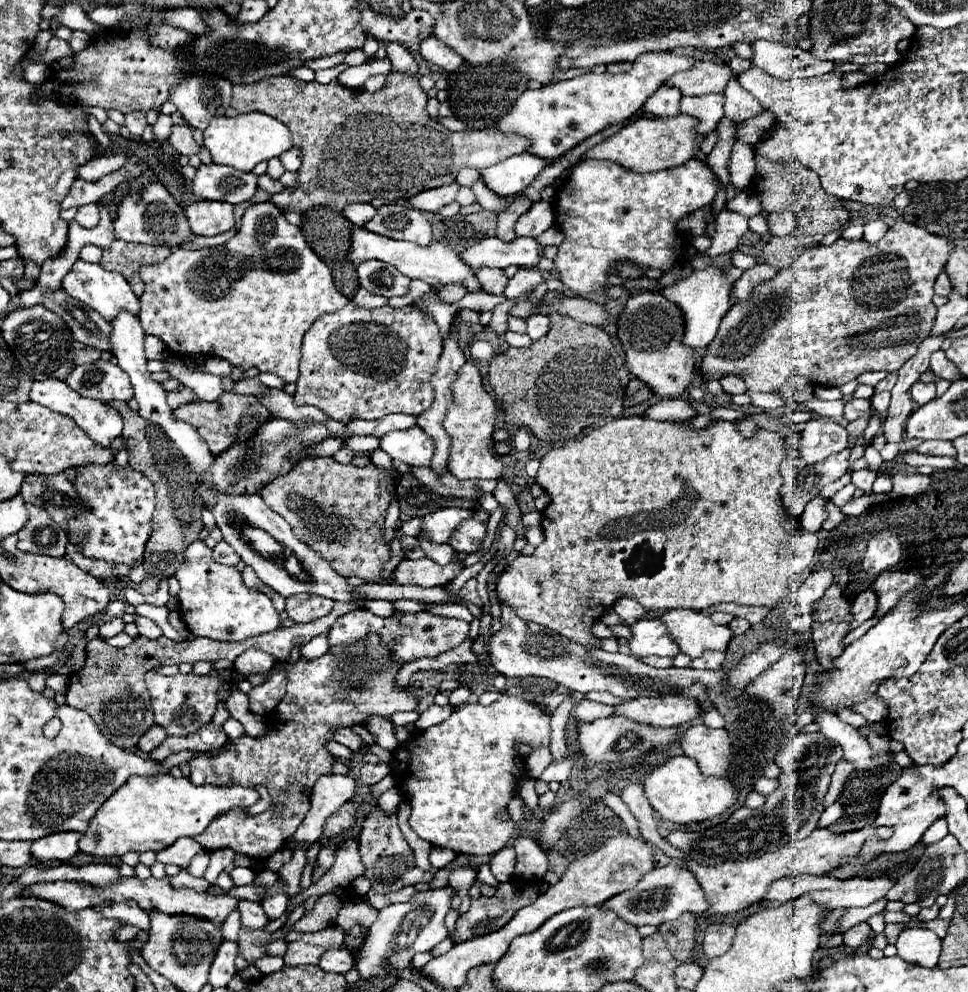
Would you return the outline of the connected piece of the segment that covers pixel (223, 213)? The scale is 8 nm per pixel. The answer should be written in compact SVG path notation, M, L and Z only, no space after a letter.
M193 202L187 206L185 216L189 220L191 232L201 236L215 236L233 228L233 206L227 202Z

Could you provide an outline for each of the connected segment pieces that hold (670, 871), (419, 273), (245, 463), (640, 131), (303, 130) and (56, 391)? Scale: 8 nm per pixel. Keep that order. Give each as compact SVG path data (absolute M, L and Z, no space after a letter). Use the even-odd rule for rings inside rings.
M663 866L663 868L653 868L645 878L639 880L639 884L631 890L625 890L601 904L603 910L613 910L621 920L633 924L633 926L659 926L663 922L671 922L679 918L683 912L695 912L703 914L711 908L709 900L705 898L701 886L695 882L695 876L677 866Z
M353 226L353 244L351 244L351 260L353 264L361 264L365 260L383 260L387 264L393 264L401 274L407 278L419 278L433 288L441 288L447 284L461 284L469 292L483 292L481 282L477 280L475 272L461 262L461 258L443 242L443 240L431 240L427 246L419 246L415 242L403 242L403 240L391 240L387 236L373 234L365 228Z
M269 418L261 428L255 440L251 440L247 446L231 446L223 454L215 458L213 466L213 478L219 490L227 490L229 494L253 494L261 488L263 482L271 482L275 476L285 474L293 468L295 462L287 462L287 456L295 450L301 450L301 446L315 444L327 438L327 430L321 424L293 424L289 420Z
M679 114L673 118L637 118L625 124L617 134L603 140L595 148L591 148L585 158L601 158L619 162L625 168L635 172L655 172L663 168L679 166L691 160L699 148L699 134L697 134L699 120L687 114Z
M391 72L387 76L387 84L377 92L367 92L365 88L347 88L339 80L319 84L301 82L291 76L271 76L255 84L235 84L231 98L231 108L237 112L269 114L291 130L293 148L299 148L303 154L301 168L297 170L299 178L293 188L271 196L271 202L275 202L281 210L295 212L305 212L319 204L341 212L343 206L351 202L369 202L375 198L383 198L387 202L409 200L423 190L451 184L457 172L465 166L483 170L527 150L527 142L523 142L523 138L515 138L515 134L495 134L495 130L451 132L427 116L425 104L427 94L419 86L419 78L405 72Z
M47 378L47 380L41 380L41 382L33 382L29 398L33 402L41 404L41 406L47 406L49 410L55 410L59 414L65 414L65 416L73 418L79 424L81 430L85 430L95 442L99 442L103 446L109 446L111 438L119 436L121 430L123 430L123 418L121 418L119 410L115 410L113 406L107 406L99 400L89 400L89 398L79 396L73 388L69 388L65 382L61 382L57 378Z

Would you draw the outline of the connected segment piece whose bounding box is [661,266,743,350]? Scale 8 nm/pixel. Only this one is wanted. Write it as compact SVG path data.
M731 266L727 272L721 272L717 268L705 268L705 270L695 270L691 276L679 280L677 284L663 288L661 294L679 306L683 320L685 320L685 334L683 334L683 344L699 350L705 348L709 342L713 342L713 338L717 336L717 328L721 318L727 314L727 310L731 308L731 284L735 280L739 280L739 276L743 274L743 270Z

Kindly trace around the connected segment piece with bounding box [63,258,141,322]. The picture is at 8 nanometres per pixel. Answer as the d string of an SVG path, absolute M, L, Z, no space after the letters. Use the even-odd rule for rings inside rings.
M77 260L73 264L73 268L69 270L69 274L63 278L63 290L73 296L75 300L87 304L89 308L97 310L107 322L113 322L117 318L119 312L127 310L131 312L133 316L139 316L139 298L135 296L133 288L129 286L129 282L121 276L121 274L115 274L115 272L107 272L103 270L99 264L89 264L85 260Z

